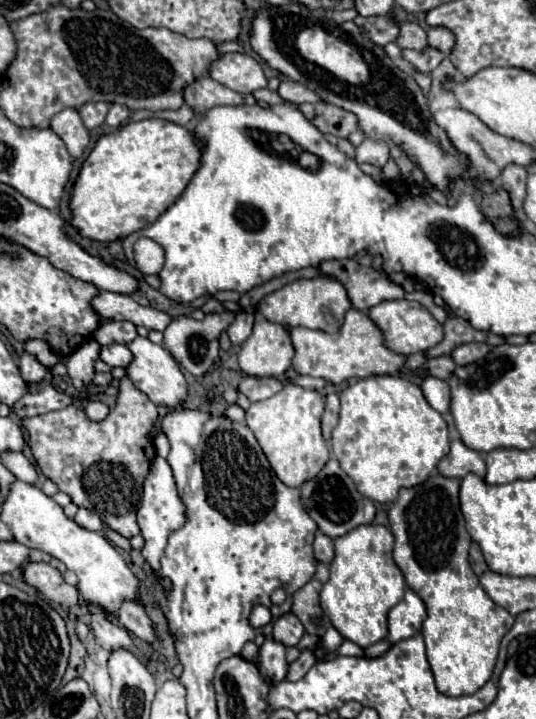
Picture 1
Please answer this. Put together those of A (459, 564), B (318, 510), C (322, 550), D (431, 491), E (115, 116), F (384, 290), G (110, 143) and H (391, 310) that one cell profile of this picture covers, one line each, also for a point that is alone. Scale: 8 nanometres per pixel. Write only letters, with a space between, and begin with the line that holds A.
A D
B
C
E
F
G
H

